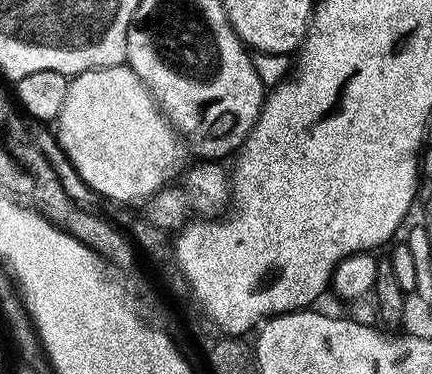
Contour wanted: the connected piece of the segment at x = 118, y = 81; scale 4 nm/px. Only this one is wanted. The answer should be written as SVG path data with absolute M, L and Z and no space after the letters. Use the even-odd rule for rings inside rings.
M126 64L107 66L97 70L87 70L75 75L66 88L66 101L62 104L62 112L55 127L60 137L60 146L66 157L72 161L76 174L92 190L97 190L112 204L144 204L155 196L160 189L169 185L172 178L185 169L185 143L179 134L172 129L168 119L160 113L160 107L152 99L152 94L142 84L142 80Z

